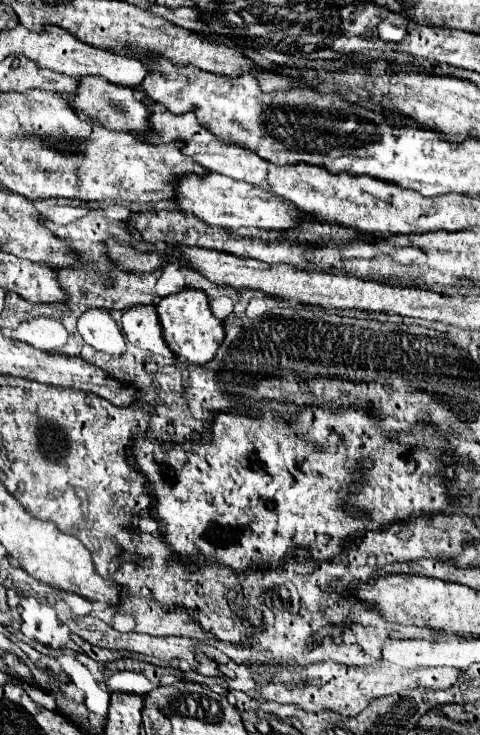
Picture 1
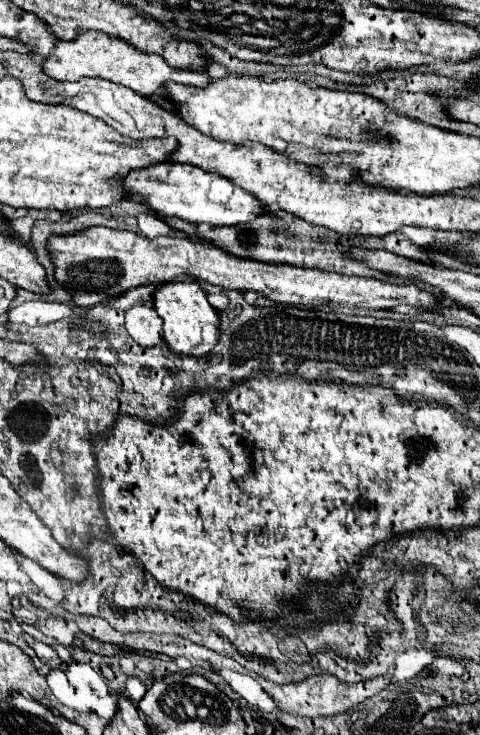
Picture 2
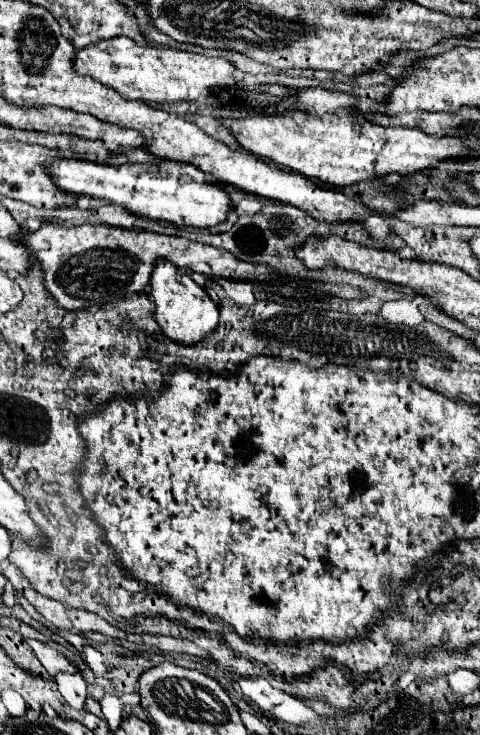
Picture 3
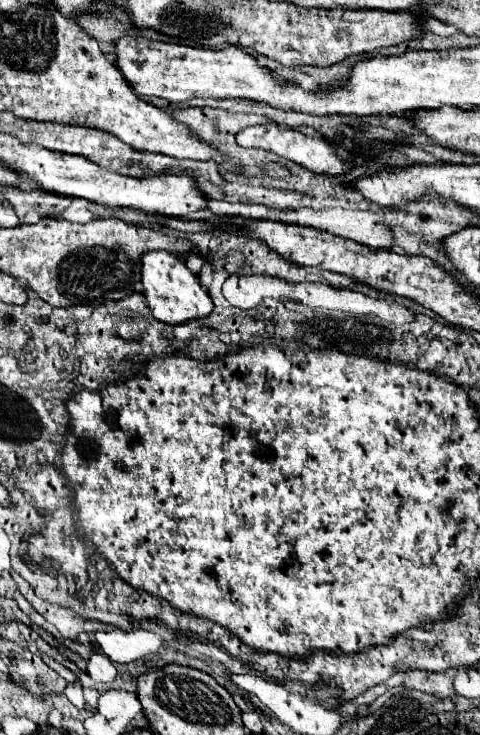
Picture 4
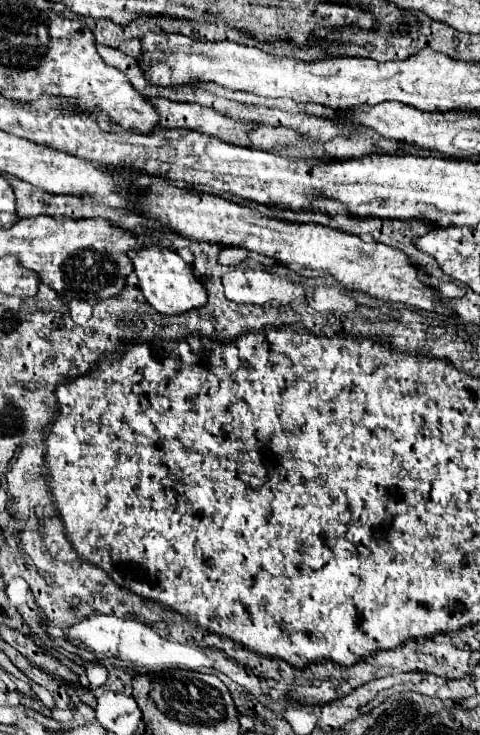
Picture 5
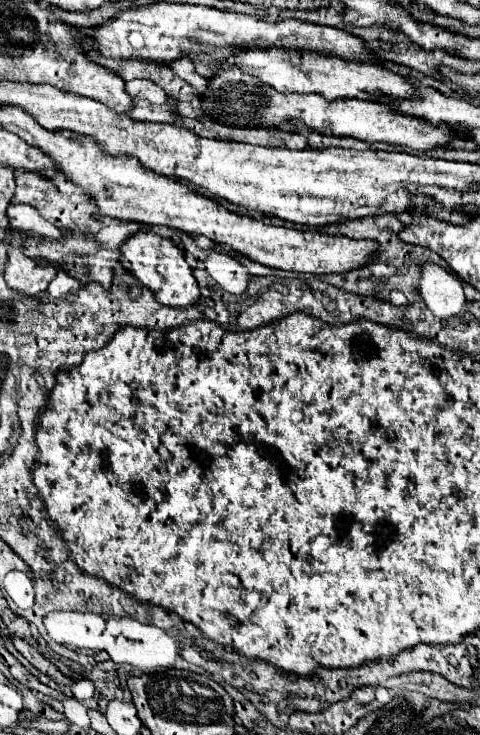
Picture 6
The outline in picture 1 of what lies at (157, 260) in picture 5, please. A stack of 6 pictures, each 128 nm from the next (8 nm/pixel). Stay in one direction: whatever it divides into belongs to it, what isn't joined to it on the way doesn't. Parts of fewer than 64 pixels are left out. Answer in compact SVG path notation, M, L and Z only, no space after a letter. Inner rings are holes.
M184 288L176 294L168 294L160 298L160 302L156 304L156 312L164 330L164 340L168 348L174 352L174 356L180 356L192 364L206 364L214 358L220 340L224 340L224 326L212 314L204 290Z

